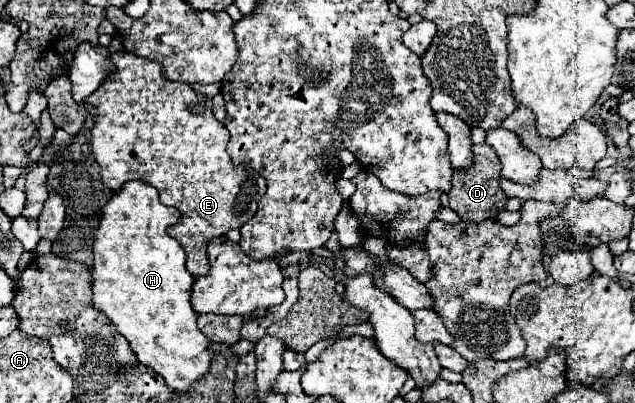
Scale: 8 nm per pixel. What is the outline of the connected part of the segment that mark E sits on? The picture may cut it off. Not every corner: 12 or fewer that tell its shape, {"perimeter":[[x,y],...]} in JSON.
{"perimeter":[[128,51],[86,99],[102,183],[138,179],[208,273],[266,179],[226,153],[212,99]]}

